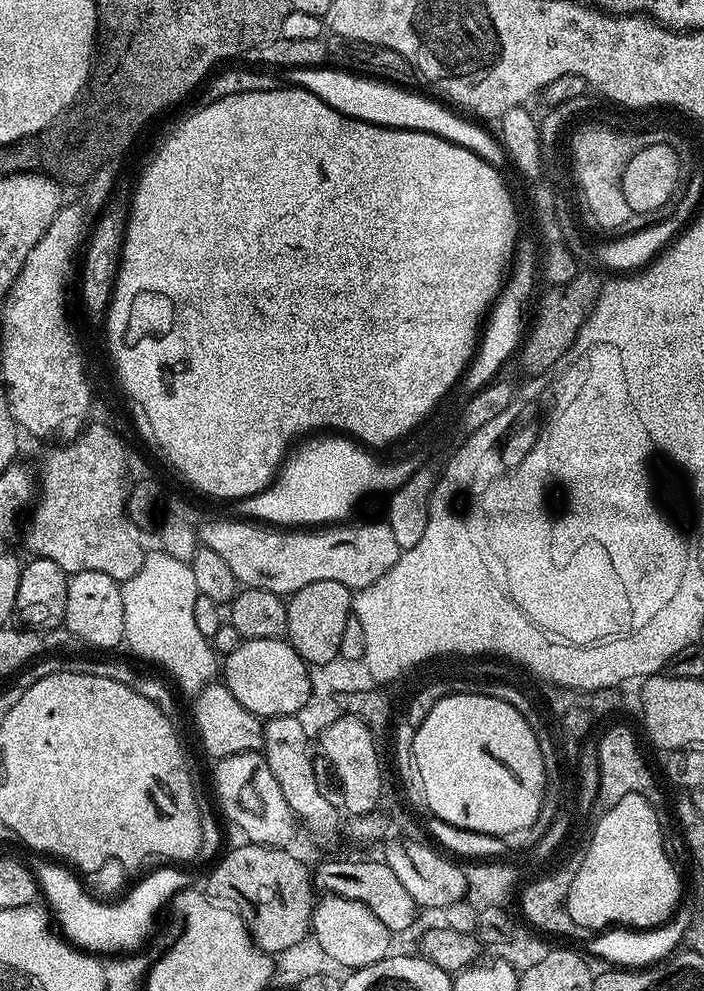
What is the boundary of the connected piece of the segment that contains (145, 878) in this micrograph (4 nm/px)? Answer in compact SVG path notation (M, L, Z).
M48 858L37 860L40 861L34 864L36 883L43 899L44 896L48 899L47 907L59 931L75 947L92 954L124 954L139 949L145 943L143 940L147 938L152 919L159 914L160 907L163 904L165 907L176 893L190 884L180 869L183 867L160 862L149 867L152 868L149 872L122 870L120 884L110 892L100 892L96 886L90 886L82 872L73 870L67 863L53 862Z

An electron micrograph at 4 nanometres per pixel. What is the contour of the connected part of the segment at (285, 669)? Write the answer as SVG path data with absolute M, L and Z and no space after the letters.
M258 638L244 640L239 646L223 657L222 682L255 716L295 716L305 708L312 696L314 681L309 665L294 650L287 639Z

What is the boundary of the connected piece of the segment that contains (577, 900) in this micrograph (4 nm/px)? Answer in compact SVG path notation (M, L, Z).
M626 794L626 798L614 802L614 806L604 808L603 811L599 813L598 819L595 821L595 827L592 829L592 840L589 842L585 858L582 860L581 866L578 867L577 874L574 875L574 880L570 884L567 898L570 918L572 918L578 926L593 930L604 930L609 926L627 926L629 929L647 929L655 928L655 926L671 920L677 911L678 905L681 903L680 876L676 873L676 868L672 865L672 860L668 857L667 850L664 849L664 836L660 833L660 815L661 813L658 809L650 806L650 802L646 802L646 798L642 794Z

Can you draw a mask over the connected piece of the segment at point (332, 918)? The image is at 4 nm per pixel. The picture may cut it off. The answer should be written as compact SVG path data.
M321 895L312 909L311 935L315 936L317 945L328 955L333 965L341 964L344 970L365 968L389 955L388 948L394 940L394 933L382 926L378 918L362 902L354 902L341 896Z

